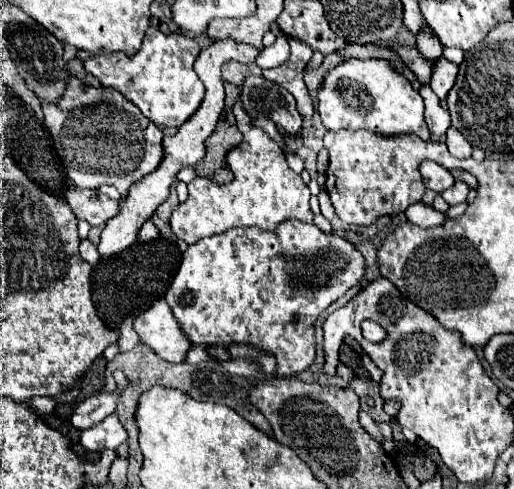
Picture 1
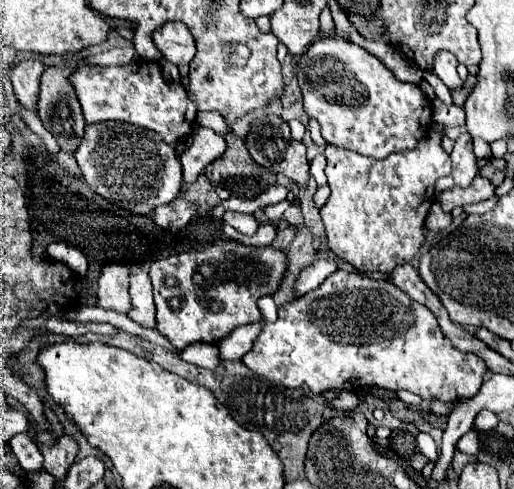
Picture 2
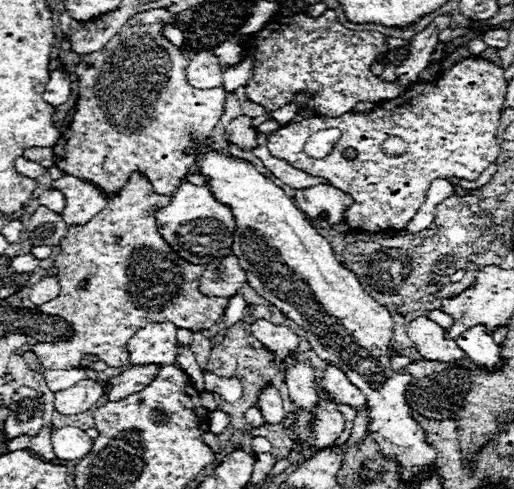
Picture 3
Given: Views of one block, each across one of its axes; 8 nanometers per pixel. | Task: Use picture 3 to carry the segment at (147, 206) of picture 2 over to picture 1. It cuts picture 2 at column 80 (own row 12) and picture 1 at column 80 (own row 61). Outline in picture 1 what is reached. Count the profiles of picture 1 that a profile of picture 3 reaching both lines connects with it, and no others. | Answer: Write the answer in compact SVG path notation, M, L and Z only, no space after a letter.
M70 78L64 98L58 104L42 104L42 110L68 178L80 188L110 184L126 198L132 184L162 164L162 130L116 90L92 88L78 78Z

